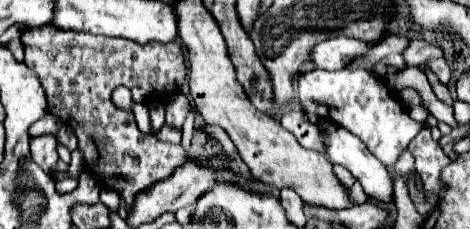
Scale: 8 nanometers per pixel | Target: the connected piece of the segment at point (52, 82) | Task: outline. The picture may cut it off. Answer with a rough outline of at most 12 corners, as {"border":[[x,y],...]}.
{"border":[[28,28],[24,64],[62,106],[86,168],[120,194],[170,178],[181,145],[142,134],[180,92],[182,42]]}

